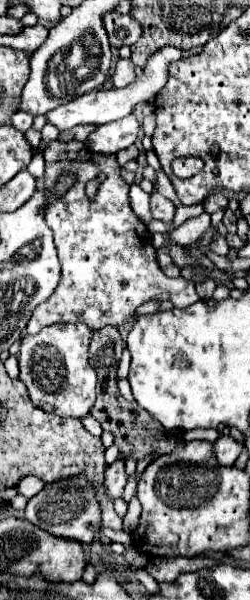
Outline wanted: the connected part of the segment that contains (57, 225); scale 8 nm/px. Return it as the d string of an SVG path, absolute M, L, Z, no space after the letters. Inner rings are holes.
M88 153L88 155L90 155L88 161L76 159L76 161L56 161L56 163L46 165L44 185L48 191L54 189L56 181L66 171L74 173L76 179L74 179L74 185L68 187L68 191L64 195L58 195L58 197L50 195L48 203L46 203L44 219L54 233L54 245L58 249L58 257L62 263L62 279L60 279L54 295L50 295L50 299L46 299L46 303L42 303L42 307L38 307L38 311L34 311L34 315L30 317L28 327L26 327L28 333L38 333L40 329L54 325L54 323L86 323L94 331L102 329L104 325L118 327L118 325L134 319L134 311L138 305L150 301L152 297L156 297L160 293L168 293L172 305L180 307L180 309L188 307L200 299L194 289L194 283L186 283L182 277L170 279L162 273L162 269L156 261L156 249L152 247L150 231L130 209L128 185L120 179L120 165L116 161L116 155L94 155L94 153ZM100 173L106 175L104 181L100 183L100 199L88 201L84 187L88 181L96 179Z

